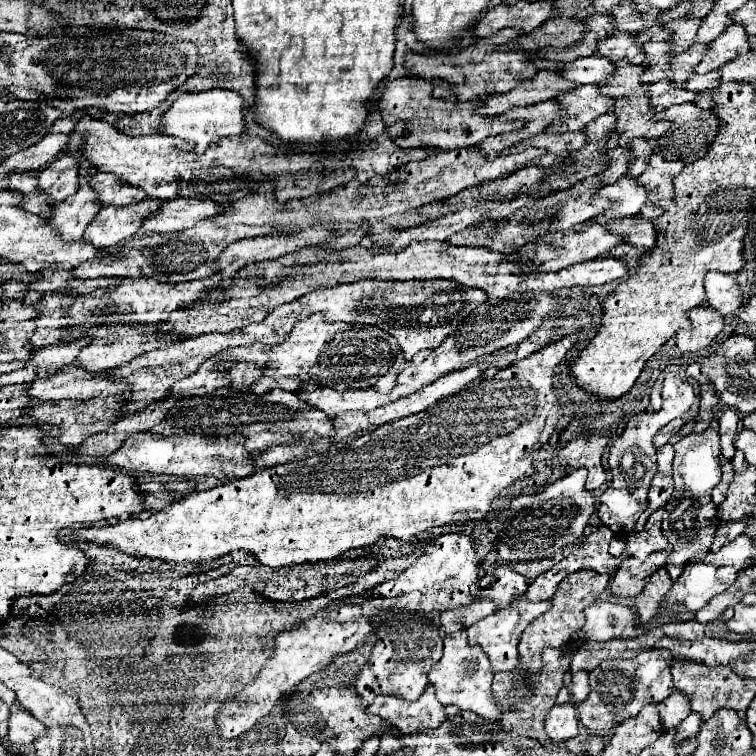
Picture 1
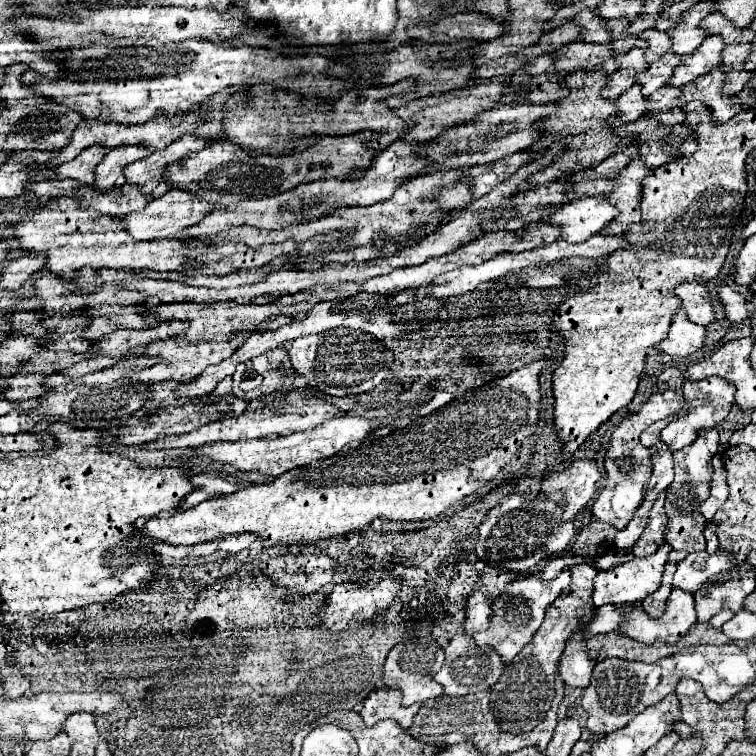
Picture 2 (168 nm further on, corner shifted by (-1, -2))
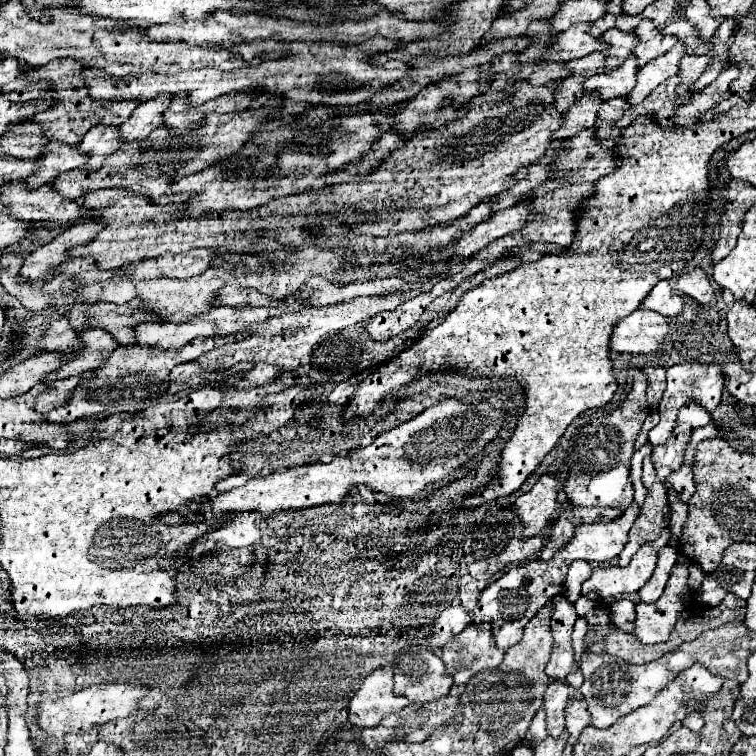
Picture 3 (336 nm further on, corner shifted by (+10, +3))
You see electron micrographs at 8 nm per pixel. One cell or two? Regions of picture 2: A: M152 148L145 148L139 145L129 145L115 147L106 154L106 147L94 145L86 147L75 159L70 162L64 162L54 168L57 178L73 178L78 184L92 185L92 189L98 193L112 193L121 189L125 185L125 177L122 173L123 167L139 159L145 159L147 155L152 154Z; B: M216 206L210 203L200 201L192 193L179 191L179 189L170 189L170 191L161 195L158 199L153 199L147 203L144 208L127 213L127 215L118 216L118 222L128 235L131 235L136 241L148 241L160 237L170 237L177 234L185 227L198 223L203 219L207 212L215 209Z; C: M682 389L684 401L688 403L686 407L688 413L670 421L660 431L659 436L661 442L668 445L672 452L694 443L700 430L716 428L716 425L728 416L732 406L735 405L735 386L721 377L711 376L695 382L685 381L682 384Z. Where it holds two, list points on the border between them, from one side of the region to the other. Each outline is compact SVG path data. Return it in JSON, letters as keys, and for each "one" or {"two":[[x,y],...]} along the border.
{"A":{"two":[[106,154],[92,169],[91,184]]},"B":"one","C":"one"}

